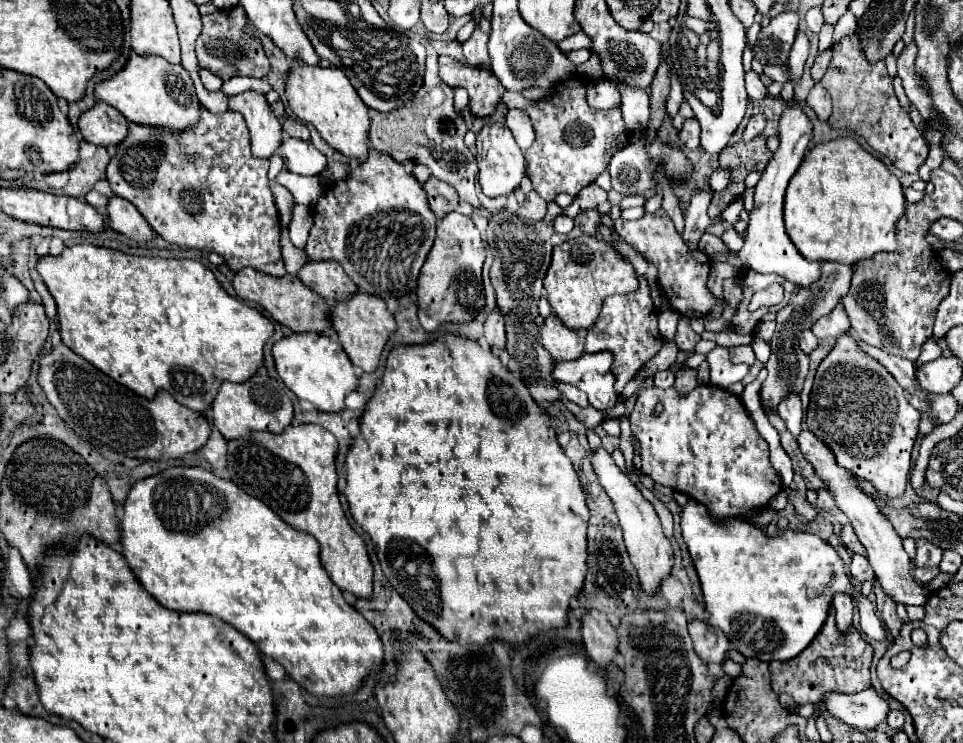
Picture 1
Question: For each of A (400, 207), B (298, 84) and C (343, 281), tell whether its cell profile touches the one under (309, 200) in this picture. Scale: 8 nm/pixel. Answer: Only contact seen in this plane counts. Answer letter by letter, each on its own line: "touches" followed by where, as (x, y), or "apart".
A: touches (318, 198)
B: apart
C: apart

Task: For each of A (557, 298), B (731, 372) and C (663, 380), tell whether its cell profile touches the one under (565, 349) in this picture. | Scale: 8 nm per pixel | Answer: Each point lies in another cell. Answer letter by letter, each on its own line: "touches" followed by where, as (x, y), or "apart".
A: touches (563, 322)
B: apart
C: apart

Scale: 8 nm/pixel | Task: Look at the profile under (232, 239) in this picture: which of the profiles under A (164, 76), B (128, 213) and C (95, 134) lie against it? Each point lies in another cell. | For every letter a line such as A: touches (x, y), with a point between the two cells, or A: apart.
A: touches (164, 130)
B: touches (137, 211)
C: touches (127, 134)

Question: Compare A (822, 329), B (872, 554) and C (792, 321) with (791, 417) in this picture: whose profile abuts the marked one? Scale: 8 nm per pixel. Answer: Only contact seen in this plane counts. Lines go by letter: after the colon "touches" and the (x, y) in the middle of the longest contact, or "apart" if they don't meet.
A: apart
B: touches (799, 432)
C: touches (784, 397)

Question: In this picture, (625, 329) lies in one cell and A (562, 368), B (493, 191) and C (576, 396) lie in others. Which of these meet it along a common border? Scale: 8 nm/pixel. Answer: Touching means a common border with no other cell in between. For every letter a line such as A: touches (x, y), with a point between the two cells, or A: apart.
A: touches (611, 368)
B: apart
C: apart

